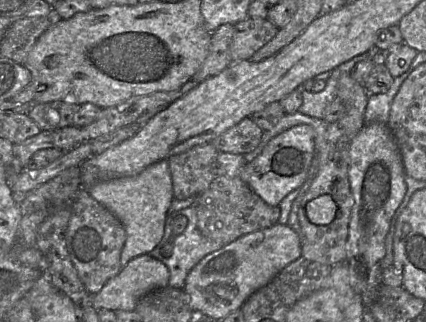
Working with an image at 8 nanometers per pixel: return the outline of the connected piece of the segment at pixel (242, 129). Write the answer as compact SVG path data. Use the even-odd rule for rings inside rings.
M247 117L216 137L211 144L219 153L243 155L259 145L262 134L263 130Z

